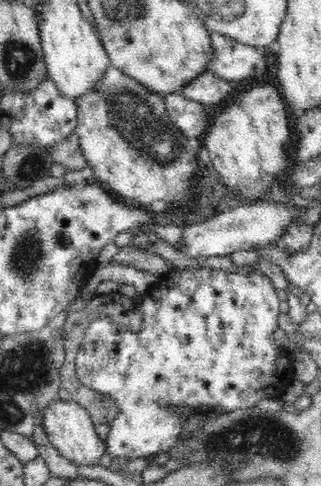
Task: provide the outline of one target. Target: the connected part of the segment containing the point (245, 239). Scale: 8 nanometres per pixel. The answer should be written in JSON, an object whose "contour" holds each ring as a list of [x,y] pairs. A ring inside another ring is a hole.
{"contour":[[[262,202],[246,206],[234,207],[224,212],[217,212],[204,222],[178,226],[182,231],[182,242],[174,248],[182,255],[190,258],[206,258],[208,256],[232,255],[240,250],[251,250],[253,247],[264,247],[277,243],[283,236],[287,224],[292,220],[301,222],[302,216],[296,214],[292,204],[277,204],[276,202]]]}

